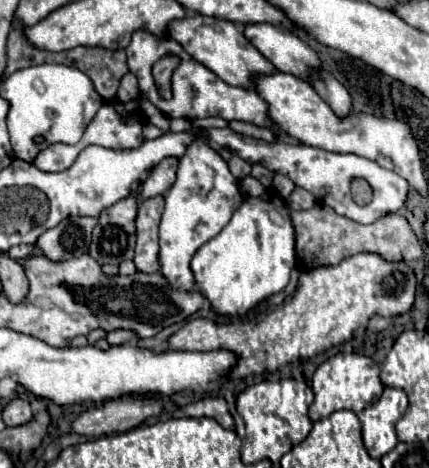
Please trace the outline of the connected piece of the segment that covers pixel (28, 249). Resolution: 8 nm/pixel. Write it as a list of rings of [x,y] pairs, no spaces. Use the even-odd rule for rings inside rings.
[[[32,244],[12,246],[12,248],[8,250],[8,256],[10,256],[12,260],[18,260],[18,262],[22,262],[22,260],[26,260],[28,256],[32,256],[32,250],[34,250],[34,246],[32,246]]]

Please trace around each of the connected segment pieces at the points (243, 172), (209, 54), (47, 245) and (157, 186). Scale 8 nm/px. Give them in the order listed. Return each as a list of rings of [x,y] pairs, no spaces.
[[[232,156],[230,158],[230,162],[228,162],[228,166],[230,166],[230,172],[234,174],[234,178],[244,178],[244,176],[248,176],[250,174],[250,164],[246,162],[246,160],[242,160],[242,158],[238,158],[238,156]]]
[[[202,14],[186,16],[182,20],[172,20],[168,24],[168,38],[176,40],[196,62],[210,68],[216,76],[220,76],[224,82],[232,86],[252,86],[252,74],[270,74],[276,68],[244,38],[244,34],[236,28],[236,24],[222,20],[222,30],[216,30],[214,26],[206,24]]]
[[[68,218],[38,238],[38,248],[52,262],[64,262],[88,252],[92,228],[98,218]]]
[[[164,158],[148,176],[148,180],[142,184],[142,198],[148,200],[152,196],[164,194],[176,180],[176,168],[178,168],[178,158]]]

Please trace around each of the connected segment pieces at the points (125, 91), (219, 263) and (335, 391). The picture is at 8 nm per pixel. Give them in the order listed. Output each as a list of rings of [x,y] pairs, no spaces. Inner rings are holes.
[[[128,72],[128,74],[120,80],[120,86],[118,86],[118,94],[116,94],[116,98],[122,100],[122,102],[126,102],[126,100],[136,100],[138,96],[140,96],[140,92],[138,92],[138,82],[136,82],[134,74]]]
[[[266,192],[258,198],[246,198],[228,226],[198,248],[190,268],[200,294],[216,314],[244,316],[268,296],[286,288],[292,264],[296,264],[294,228],[286,202],[278,194]],[[270,208],[276,208],[276,224],[270,218]]]
[[[352,352],[352,354],[336,354],[328,358],[324,364],[320,364],[312,376],[312,390],[316,398],[310,406],[308,416],[312,422],[316,422],[320,418],[330,416],[336,410],[352,410],[352,412],[364,410],[366,406],[378,402],[384,386],[380,382],[378,364],[364,354]]]

